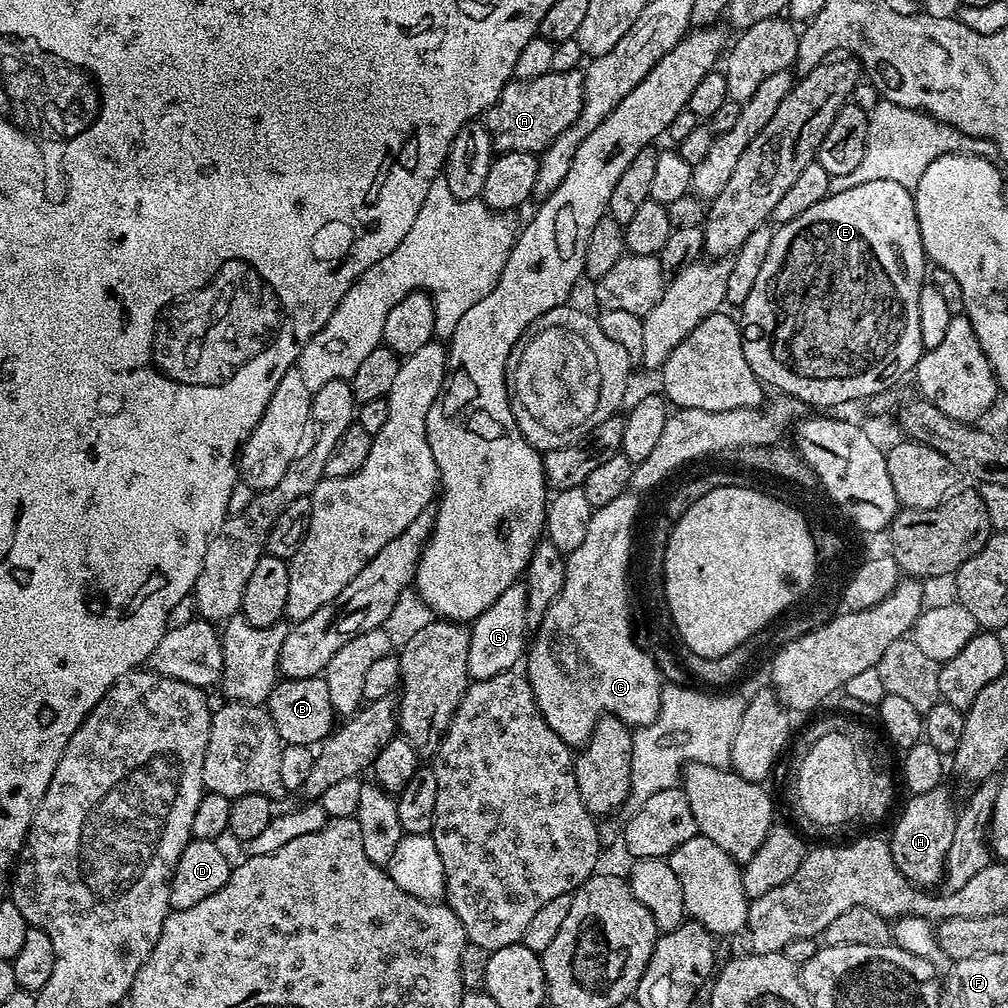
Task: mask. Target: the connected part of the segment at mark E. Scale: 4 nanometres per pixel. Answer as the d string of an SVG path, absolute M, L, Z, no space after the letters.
M890 180L878 182L862 182L862 186L850 186L850 190L833 192L822 202L814 202L810 210L798 214L790 222L779 225L772 233L770 250L766 250L766 262L762 262L762 271L754 282L754 290L750 290L750 298L742 305L742 335L744 337L744 353L746 362L750 362L750 370L769 389L777 393L793 396L801 405L813 404L816 410L832 410L835 404L848 404L851 400L867 401L879 392L889 391L895 380L915 369L916 363L924 355L926 349L922 342L922 330L918 326L918 294L926 282L926 257L922 246L922 234L918 230L918 214L916 213L915 195L906 186Z

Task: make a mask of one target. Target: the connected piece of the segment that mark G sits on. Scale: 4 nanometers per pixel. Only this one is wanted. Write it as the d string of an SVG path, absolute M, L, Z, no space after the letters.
M517 582L511 584L506 590L502 590L502 595L494 601L494 606L490 606L486 611L483 612L477 620L471 621L470 624L470 650L466 654L466 662L468 663L468 674L472 680L485 680L486 678L492 678L494 674L502 674L503 672L513 671L517 667L516 663L523 661L526 656L526 636L524 640L524 631L527 630L529 624L530 628L530 617L528 614L528 586L527 583Z

